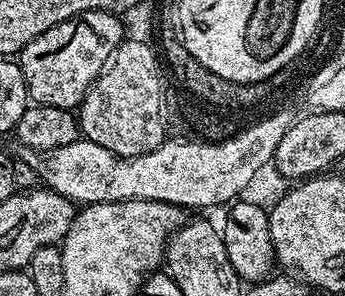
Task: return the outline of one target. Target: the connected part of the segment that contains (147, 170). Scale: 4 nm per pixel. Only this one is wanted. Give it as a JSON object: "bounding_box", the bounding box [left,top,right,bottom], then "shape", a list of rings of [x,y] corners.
{"bounding_box":[21,111,293,209],"shape":[[[279,111],[260,123],[253,122],[245,126],[235,134],[228,134],[227,139],[216,144],[213,149],[190,148],[188,145],[171,143],[156,151],[155,155],[142,158],[139,155],[132,159],[126,159],[120,155],[109,153],[109,149],[101,149],[93,141],[82,137],[75,139],[69,145],[61,145],[61,149],[52,151],[24,150],[21,155],[22,162],[28,163],[39,175],[44,188],[61,193],[61,197],[71,200],[76,205],[89,203],[112,203],[113,201],[133,201],[144,199],[145,201],[161,201],[171,203],[174,207],[190,209],[190,207],[219,207],[238,200],[239,195],[259,175],[263,166],[270,164],[275,157],[277,145],[281,145],[281,137],[293,122],[293,115],[287,111]]]}

